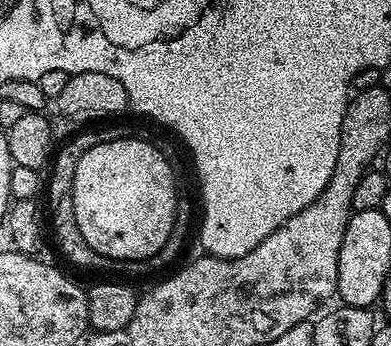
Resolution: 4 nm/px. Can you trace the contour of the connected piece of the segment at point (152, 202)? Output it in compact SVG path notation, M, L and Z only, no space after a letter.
M103 138L102 142L97 143L92 149L88 149L88 153L84 153L84 157L80 157L80 161L76 165L76 177L74 187L70 193L72 201L75 203L76 225L80 227L81 233L84 235L84 241L88 243L96 251L104 257L111 260L139 260L147 261L161 249L169 234L172 232L174 223L174 215L177 213L180 204L178 198L178 187L174 184L174 171L170 168L170 163L166 160L166 155L158 147L153 147L146 139L110 139Z

